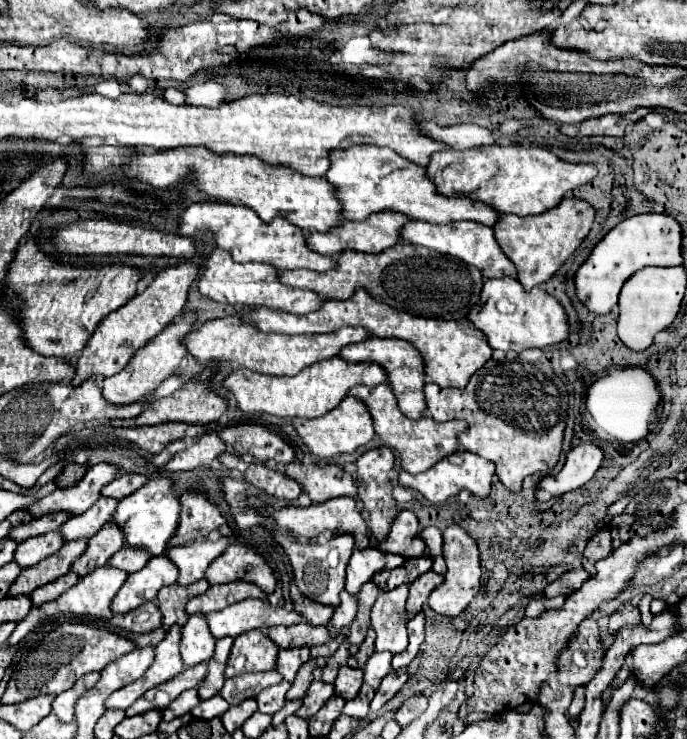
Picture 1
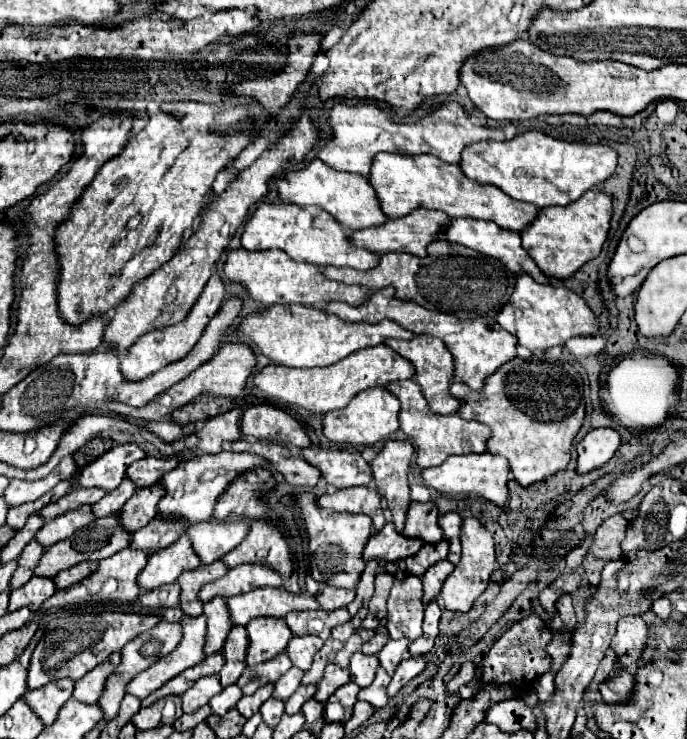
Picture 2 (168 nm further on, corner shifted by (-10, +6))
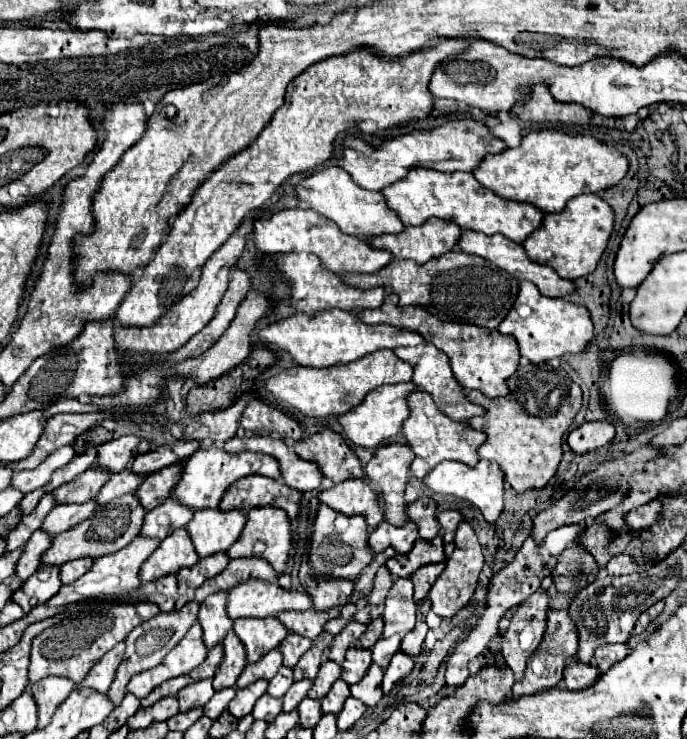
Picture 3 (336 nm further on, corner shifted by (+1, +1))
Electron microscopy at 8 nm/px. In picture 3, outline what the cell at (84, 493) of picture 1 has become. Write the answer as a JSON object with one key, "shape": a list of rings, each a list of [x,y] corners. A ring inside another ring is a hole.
{"shape":[[[124,435],[108,443],[98,445],[96,465],[108,469],[110,473],[122,471],[138,453],[148,453],[150,441],[138,435]]]}

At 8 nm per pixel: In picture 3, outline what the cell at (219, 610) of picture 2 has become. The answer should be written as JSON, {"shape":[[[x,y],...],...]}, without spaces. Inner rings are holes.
{"shape":[[[214,593],[212,597],[206,597],[200,605],[198,621],[204,629],[204,643],[208,649],[222,643],[226,633],[232,629],[232,619],[226,611],[226,593]]]}

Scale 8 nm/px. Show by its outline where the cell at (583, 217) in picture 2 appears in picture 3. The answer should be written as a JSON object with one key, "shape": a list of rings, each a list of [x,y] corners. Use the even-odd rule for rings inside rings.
{"shape":[[[580,195],[572,197],[572,201],[568,201],[562,213],[548,213],[544,217],[542,229],[532,233],[532,237],[524,241],[524,249],[534,263],[550,265],[562,279],[572,281],[590,275],[596,269],[608,245],[612,229],[614,209],[600,195]]]}

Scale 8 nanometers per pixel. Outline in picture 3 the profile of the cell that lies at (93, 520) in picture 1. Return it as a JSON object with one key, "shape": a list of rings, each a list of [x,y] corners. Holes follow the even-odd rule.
{"shape":[[[128,465],[128,469],[122,469],[120,473],[114,473],[108,479],[108,483],[100,489],[100,495],[96,497],[96,501],[98,501],[98,505],[106,505],[124,493],[134,493],[142,485],[142,481],[144,481],[144,477],[134,475]]]}

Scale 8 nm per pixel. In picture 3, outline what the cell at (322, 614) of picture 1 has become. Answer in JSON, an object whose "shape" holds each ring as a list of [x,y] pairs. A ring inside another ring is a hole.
{"shape":[[[318,577],[318,585],[310,589],[310,597],[316,609],[330,609],[330,607],[344,607],[354,591],[352,581],[340,581],[340,579],[328,579]]]}

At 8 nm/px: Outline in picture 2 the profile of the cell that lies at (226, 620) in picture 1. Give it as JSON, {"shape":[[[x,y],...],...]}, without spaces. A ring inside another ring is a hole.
{"shape":[[[259,588],[247,594],[231,596],[227,600],[229,616],[233,624],[247,626],[253,618],[259,616],[273,616],[285,618],[289,612],[303,612],[303,610],[319,610],[319,602],[313,596],[301,596],[291,592],[281,592],[279,588]]]}

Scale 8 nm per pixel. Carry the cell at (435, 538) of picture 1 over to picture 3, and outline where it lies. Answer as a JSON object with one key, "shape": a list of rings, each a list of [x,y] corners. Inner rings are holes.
{"shape":[[[442,511],[442,513],[438,513],[438,523],[442,525],[442,539],[444,539],[446,555],[450,555],[454,551],[454,533],[456,533],[456,527],[462,521],[464,521],[464,517],[458,511]]]}

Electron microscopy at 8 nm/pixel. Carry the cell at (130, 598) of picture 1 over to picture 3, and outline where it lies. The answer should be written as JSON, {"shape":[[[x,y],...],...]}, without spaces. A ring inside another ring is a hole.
{"shape":[[[176,529],[172,531],[160,547],[146,559],[140,571],[140,581],[154,581],[158,577],[178,573],[182,567],[192,567],[200,557],[196,557],[196,549],[192,549],[192,539],[188,531]]]}

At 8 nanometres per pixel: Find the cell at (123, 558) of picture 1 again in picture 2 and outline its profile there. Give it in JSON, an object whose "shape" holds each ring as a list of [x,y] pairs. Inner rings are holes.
{"shape":[[[153,518],[145,528],[137,530],[133,534],[133,540],[129,544],[129,548],[135,550],[143,550],[147,554],[159,552],[161,548],[167,548],[169,544],[173,544],[187,528],[185,520],[161,520],[161,518]]]}

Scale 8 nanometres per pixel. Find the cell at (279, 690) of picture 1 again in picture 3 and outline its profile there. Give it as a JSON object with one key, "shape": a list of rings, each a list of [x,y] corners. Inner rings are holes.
{"shape":[[[282,667],[274,679],[270,679],[270,685],[268,685],[268,693],[272,697],[284,697],[284,693],[288,691],[288,687],[294,683],[294,675],[292,675],[292,669],[290,667]]]}

